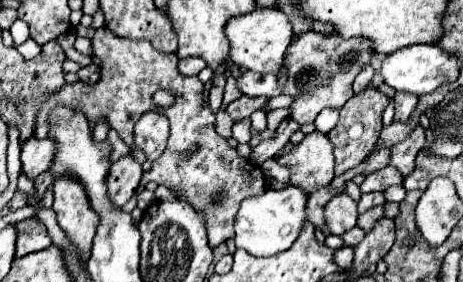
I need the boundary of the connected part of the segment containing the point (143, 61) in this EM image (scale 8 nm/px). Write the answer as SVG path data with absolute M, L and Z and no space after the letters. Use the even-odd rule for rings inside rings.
M99 28L91 40L91 48L93 48L93 56L99 58L101 62L101 72L103 72L103 78L97 82L97 84L83 84L81 80L73 82L73 84L63 84L57 92L53 92L45 104L41 104L39 108L39 114L35 118L35 130L33 134L37 138L47 138L47 116L49 116L49 108L53 108L53 104L73 104L75 108L81 108L87 116L89 116L89 122L95 124L101 116L107 118L109 126L115 128L123 142L128 145L133 153L133 156L139 162L145 161L144 153L138 149L134 142L134 126L135 122L149 110L155 110L155 112L161 112L169 118L171 122L171 136L169 136L169 142L167 142L167 148L165 152L155 160L153 168L149 172L143 174L143 178L149 178L149 180L141 180L143 184L147 182L155 182L155 184L163 184L167 186L179 200L191 204L195 210L199 210L201 214L205 214L205 226L207 226L207 236L209 236L209 246L211 248L217 248L221 242L227 242L229 238L233 238L233 220L235 220L235 214L241 206L241 202L249 196L257 196L261 192L267 190L267 178L263 176L261 168L255 166L253 162L241 158L237 154L235 148L229 146L229 142L225 138L221 138L215 131L215 114L213 110L209 110L209 106L205 106L203 102L203 82L197 78L197 76L183 76L179 70L177 70L177 56L175 54L163 54L163 52L157 52L147 40L123 40L123 38L115 38L107 28ZM157 90L167 90L175 96L175 102L169 106L169 108L159 108L157 104L153 104L153 94ZM199 144L199 150L195 150L191 154L191 158L185 158L187 150L191 146Z

